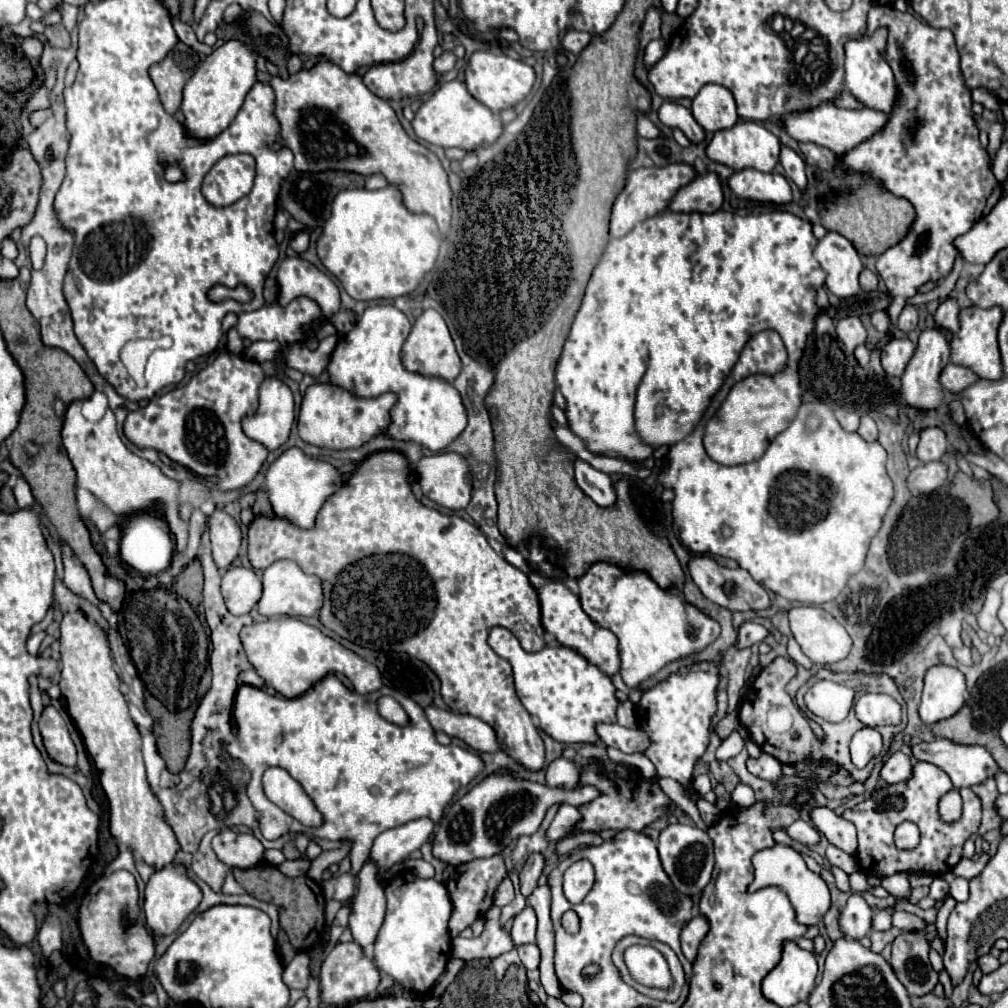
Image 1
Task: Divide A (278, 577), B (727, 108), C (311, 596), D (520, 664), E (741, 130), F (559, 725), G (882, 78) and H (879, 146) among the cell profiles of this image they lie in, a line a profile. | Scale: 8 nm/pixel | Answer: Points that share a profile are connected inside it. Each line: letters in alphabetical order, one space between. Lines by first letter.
A C
B
D F
E
G
H

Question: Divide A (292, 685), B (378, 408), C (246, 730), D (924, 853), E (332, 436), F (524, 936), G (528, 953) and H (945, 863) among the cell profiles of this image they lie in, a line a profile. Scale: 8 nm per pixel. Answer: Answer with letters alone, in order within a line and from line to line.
A
B E
C
D H
F
G

